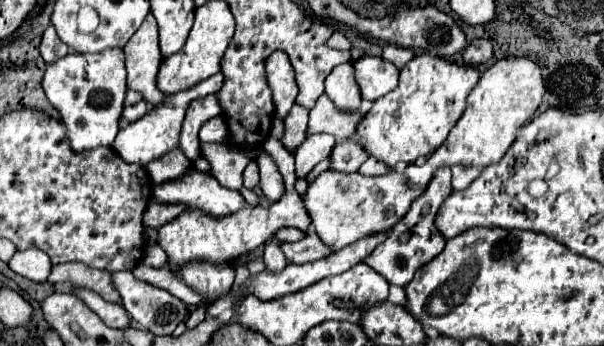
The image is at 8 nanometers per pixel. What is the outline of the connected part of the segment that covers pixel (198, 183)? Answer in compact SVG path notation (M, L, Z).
M194 168L174 182L154 186L154 200L158 204L184 204L186 210L202 210L218 218L230 216L244 206L240 192L222 188L214 176Z

